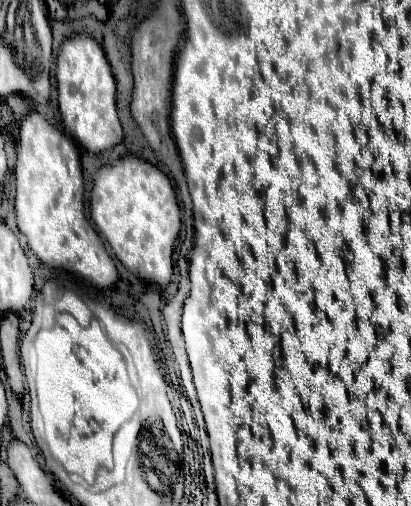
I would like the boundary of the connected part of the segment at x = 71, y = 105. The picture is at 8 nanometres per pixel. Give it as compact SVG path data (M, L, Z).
M75 34L65 38L57 56L57 90L59 110L65 132L71 134L85 150L105 152L123 140L121 122L117 118L115 78L101 44L91 34Z

